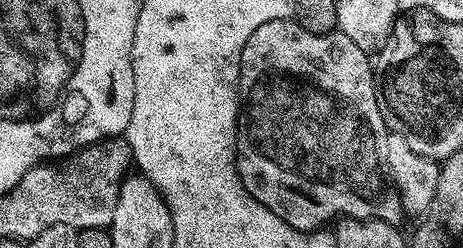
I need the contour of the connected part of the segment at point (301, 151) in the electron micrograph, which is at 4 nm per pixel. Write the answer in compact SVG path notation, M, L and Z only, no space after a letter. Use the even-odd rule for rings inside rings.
M291 18L269 20L269 24L261 24L245 40L245 48L241 48L239 61L239 115L235 117L235 171L239 173L239 183L243 185L248 196L257 200L273 216L285 220L289 228L304 232L319 232L324 229L326 222L336 220L370 220L372 222L402 223L405 215L399 193L391 183L391 171L385 164L385 140L388 136L387 125L381 116L379 93L375 91L375 71L368 51L357 48L349 36L338 32L330 34L314 34Z

